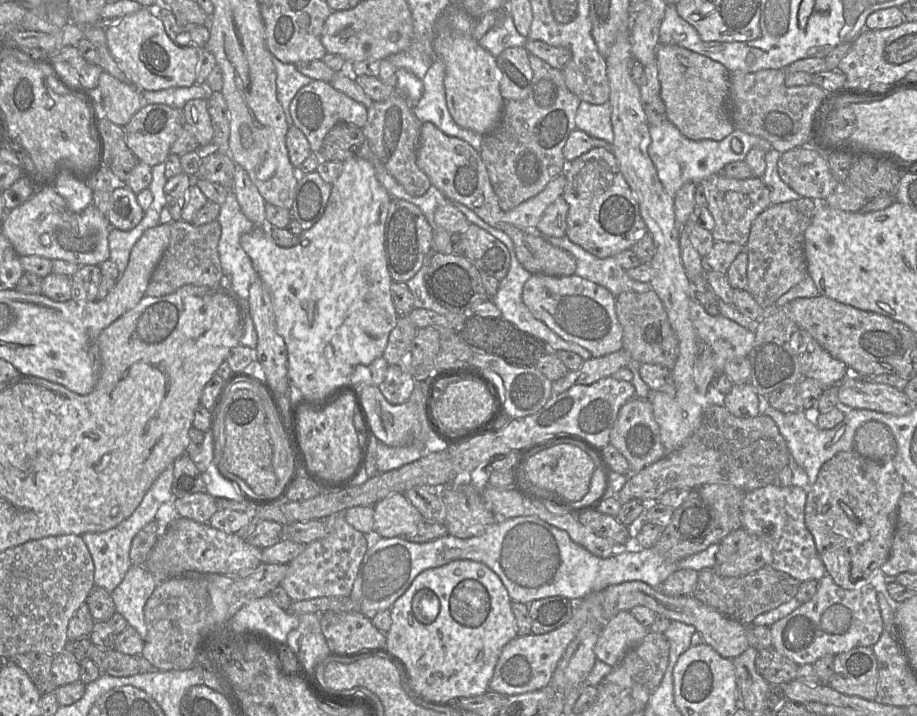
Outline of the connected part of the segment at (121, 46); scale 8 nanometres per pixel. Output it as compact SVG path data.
M142 7L106 28L109 50L131 83L141 91L190 87L197 83L197 66L202 48L177 46L167 35L156 8Z

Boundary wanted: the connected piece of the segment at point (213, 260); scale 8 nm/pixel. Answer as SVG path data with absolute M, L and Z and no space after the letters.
M183 220L170 223L170 241L158 262L146 289L146 296L161 297L174 293L184 285L218 286L223 270L218 253L221 227L218 220L195 226Z

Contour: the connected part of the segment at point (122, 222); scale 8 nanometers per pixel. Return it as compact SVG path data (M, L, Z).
M117 187L111 192L106 217L112 228L131 230L141 222L144 212L137 195L129 187Z

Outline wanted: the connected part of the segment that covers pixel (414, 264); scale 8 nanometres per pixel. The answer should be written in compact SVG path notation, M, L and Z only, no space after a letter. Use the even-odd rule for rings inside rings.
M392 198L384 231L384 251L387 266L394 282L406 283L424 264L432 249L434 230L419 207L406 200Z

